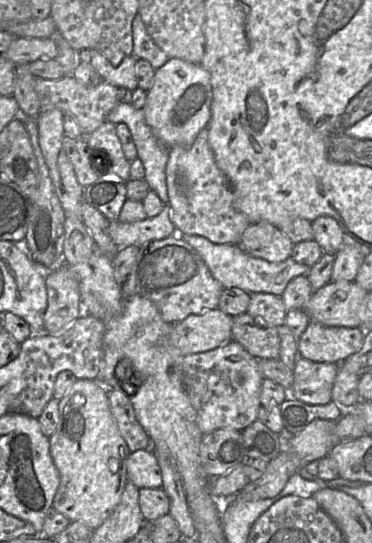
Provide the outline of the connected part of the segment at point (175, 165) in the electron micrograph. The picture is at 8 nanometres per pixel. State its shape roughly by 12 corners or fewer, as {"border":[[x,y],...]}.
{"border":[[208,126],[169,149],[170,218],[180,234],[237,244],[234,206]]}

